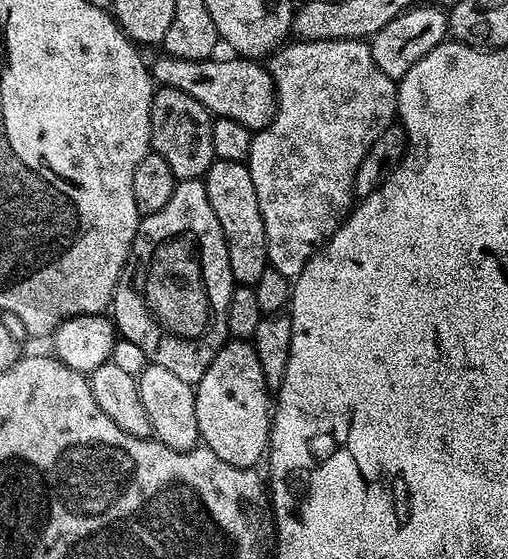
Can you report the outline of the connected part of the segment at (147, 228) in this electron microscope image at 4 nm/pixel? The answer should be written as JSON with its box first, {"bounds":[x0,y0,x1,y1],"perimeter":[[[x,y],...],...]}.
{"bounds":[111,179,234,386],"perimeter":[[[204,179],[183,180],[177,183],[163,210],[140,217],[125,271],[113,291],[111,319],[124,339],[135,342],[135,346],[147,354],[150,364],[164,366],[183,378],[183,382],[195,386],[203,374],[207,374],[207,366],[229,336],[227,302],[231,302],[234,287],[227,242],[219,218],[215,218],[215,210],[211,210],[211,202],[207,202]]]}

